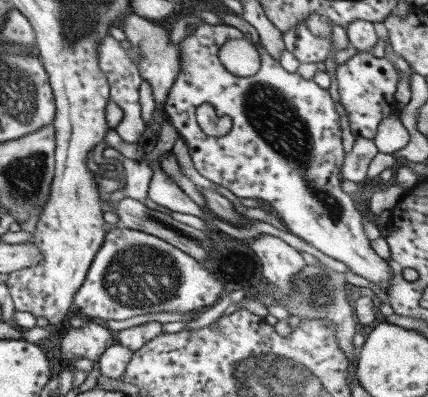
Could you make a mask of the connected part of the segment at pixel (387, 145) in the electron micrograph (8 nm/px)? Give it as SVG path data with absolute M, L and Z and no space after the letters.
M399 113L387 116L378 125L376 136L373 138L377 149L384 154L394 154L396 150L404 148L410 140L410 133L402 125Z

